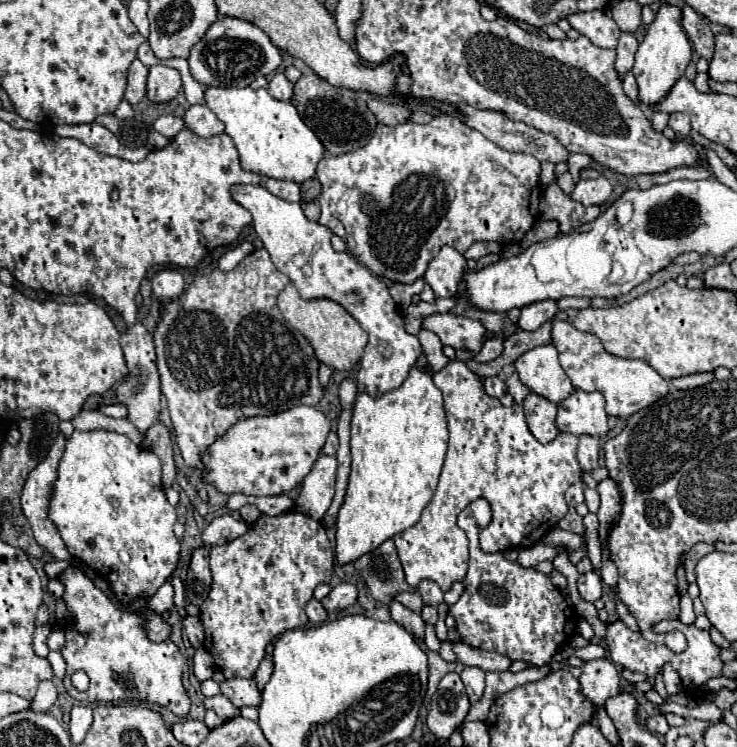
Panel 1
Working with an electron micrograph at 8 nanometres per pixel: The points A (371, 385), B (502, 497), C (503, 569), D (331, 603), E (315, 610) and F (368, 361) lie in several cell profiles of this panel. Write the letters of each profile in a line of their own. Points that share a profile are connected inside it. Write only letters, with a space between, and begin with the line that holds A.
A F
B
C
D
E

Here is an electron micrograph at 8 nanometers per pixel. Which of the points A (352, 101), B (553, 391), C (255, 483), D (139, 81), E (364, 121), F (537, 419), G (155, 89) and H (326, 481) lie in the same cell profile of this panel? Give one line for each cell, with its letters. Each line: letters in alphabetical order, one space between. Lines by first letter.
A E
B
C
D
F
G
H

